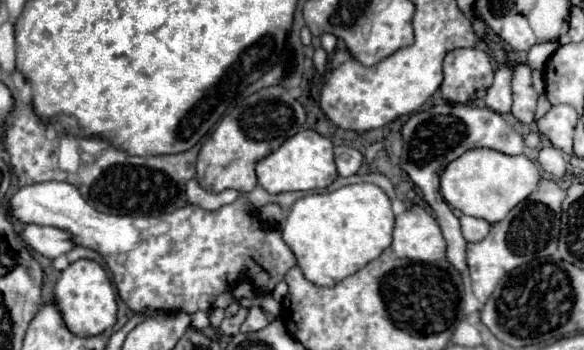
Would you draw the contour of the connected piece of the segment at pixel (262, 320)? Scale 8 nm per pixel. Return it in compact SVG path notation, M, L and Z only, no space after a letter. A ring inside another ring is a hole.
M251 306L247 312L245 322L241 324L241 332L251 332L251 330L261 330L263 326L267 326L269 318L265 314L265 310L261 306Z

